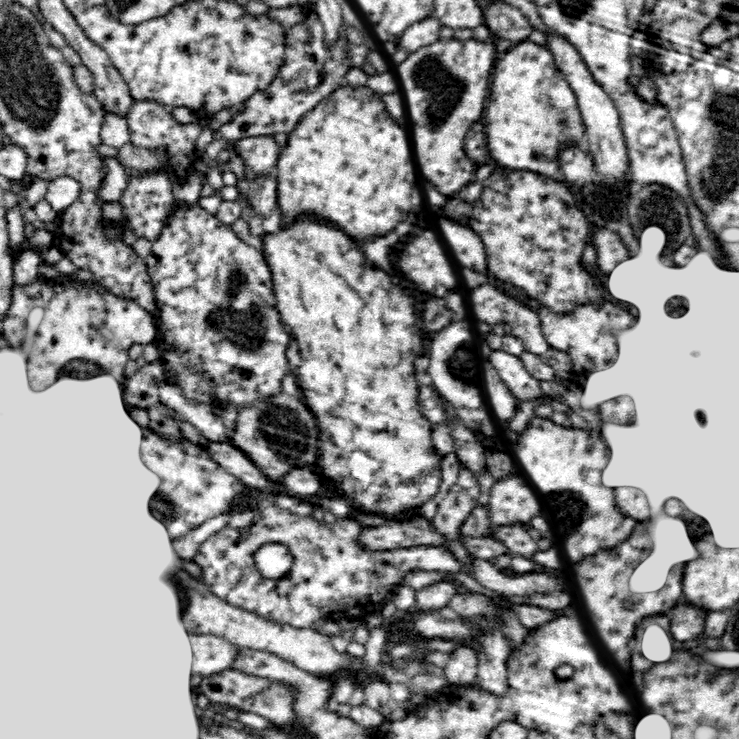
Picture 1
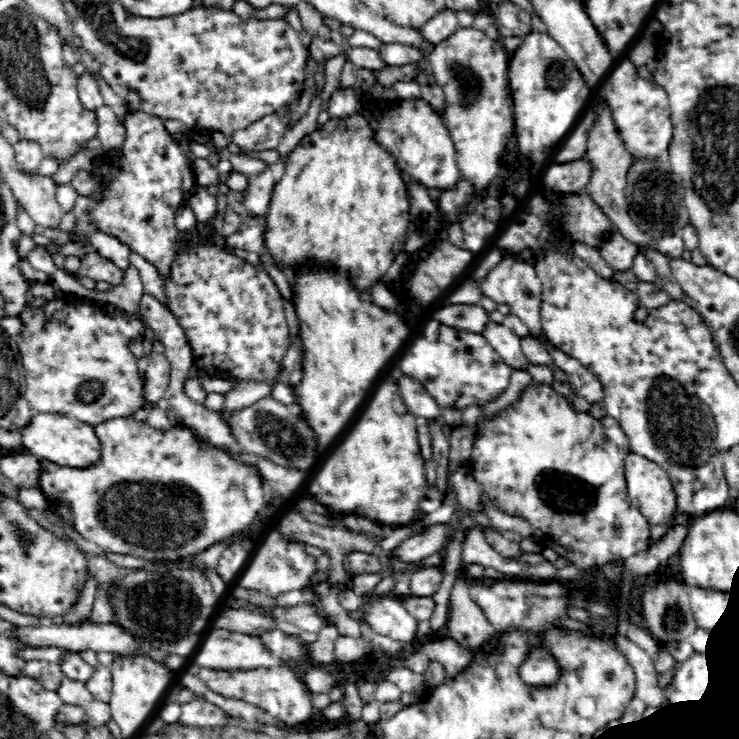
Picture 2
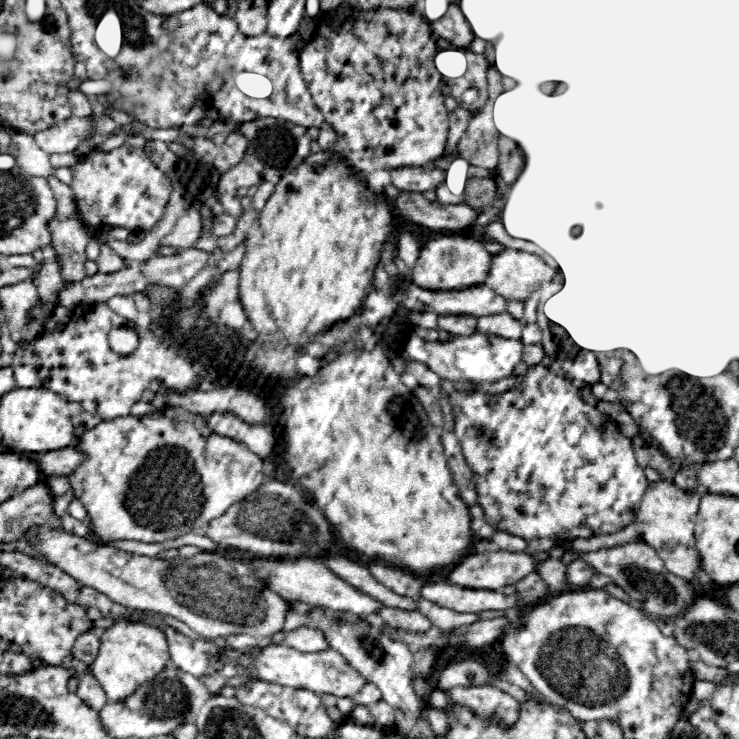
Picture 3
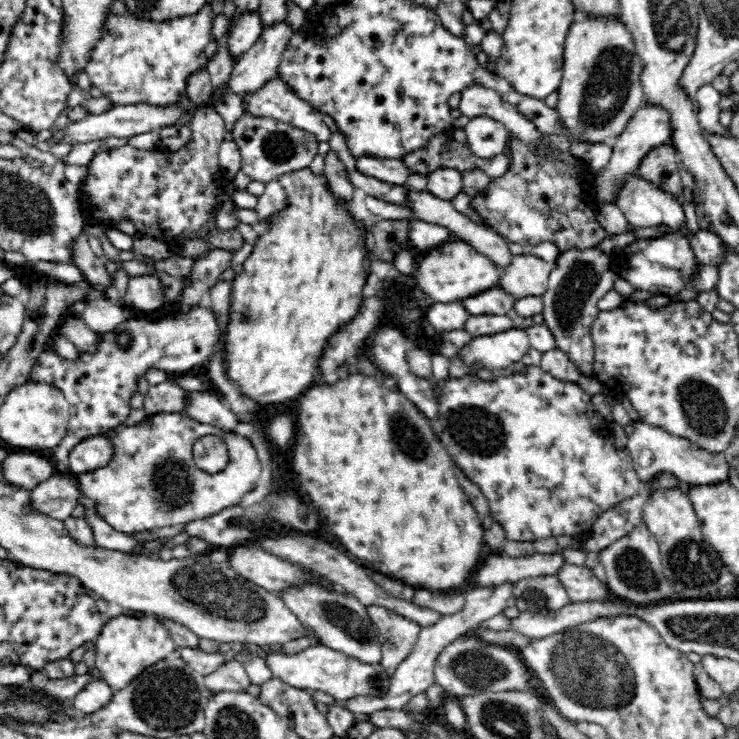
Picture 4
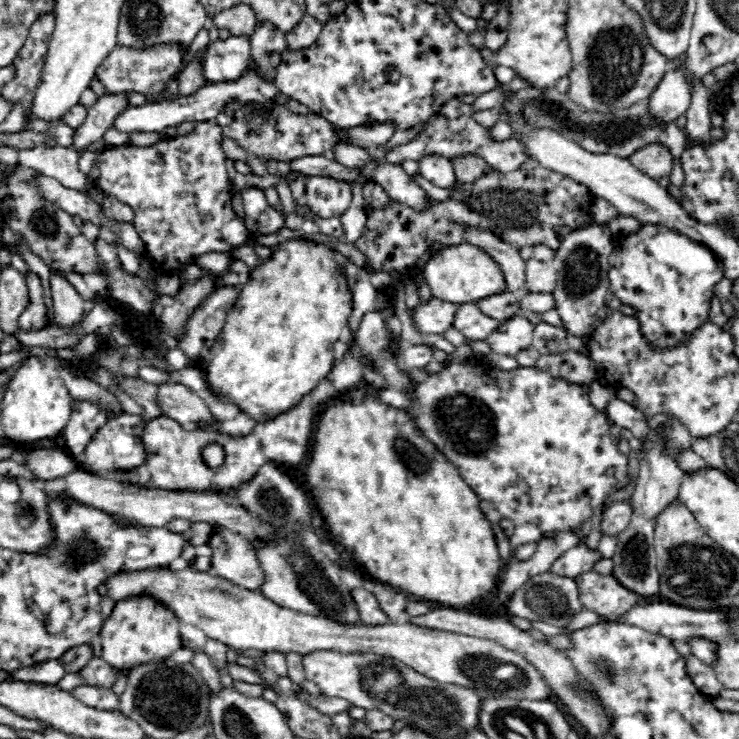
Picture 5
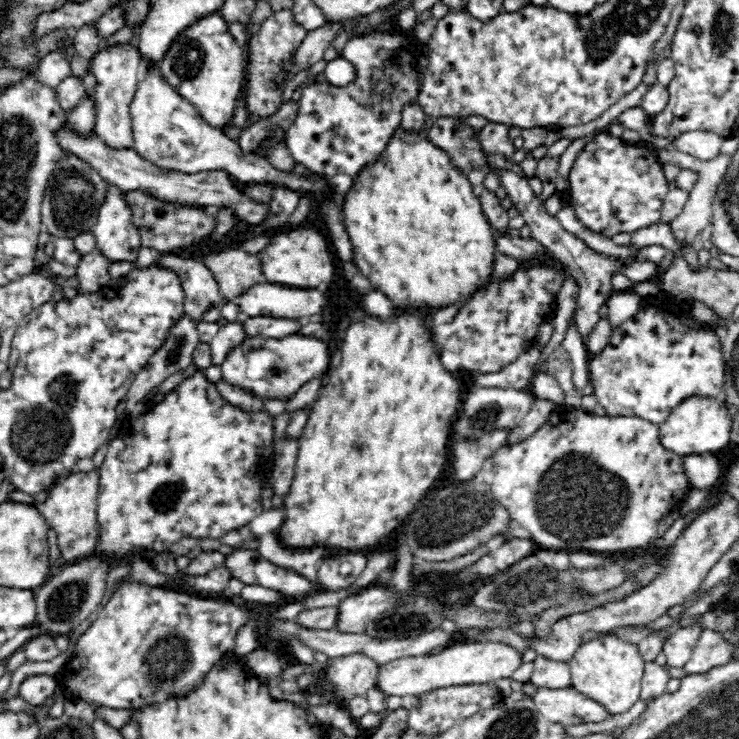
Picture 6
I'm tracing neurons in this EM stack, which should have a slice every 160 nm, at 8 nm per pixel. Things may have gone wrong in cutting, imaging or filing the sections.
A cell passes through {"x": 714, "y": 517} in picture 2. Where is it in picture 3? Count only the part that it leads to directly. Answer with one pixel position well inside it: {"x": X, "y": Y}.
{"x": 732, "y": 533}

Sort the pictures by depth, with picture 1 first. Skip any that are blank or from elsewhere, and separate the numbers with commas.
1, 2, 6, 3, 4, 5

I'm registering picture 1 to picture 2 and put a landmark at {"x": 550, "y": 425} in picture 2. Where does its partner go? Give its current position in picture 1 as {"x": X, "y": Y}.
{"x": 547, "y": 437}

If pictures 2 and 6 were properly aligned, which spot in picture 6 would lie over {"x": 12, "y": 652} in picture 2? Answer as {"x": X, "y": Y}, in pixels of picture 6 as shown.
{"x": 737, "y": 644}

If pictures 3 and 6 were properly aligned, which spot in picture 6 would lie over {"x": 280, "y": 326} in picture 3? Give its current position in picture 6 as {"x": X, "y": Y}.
{"x": 458, "y": 326}

